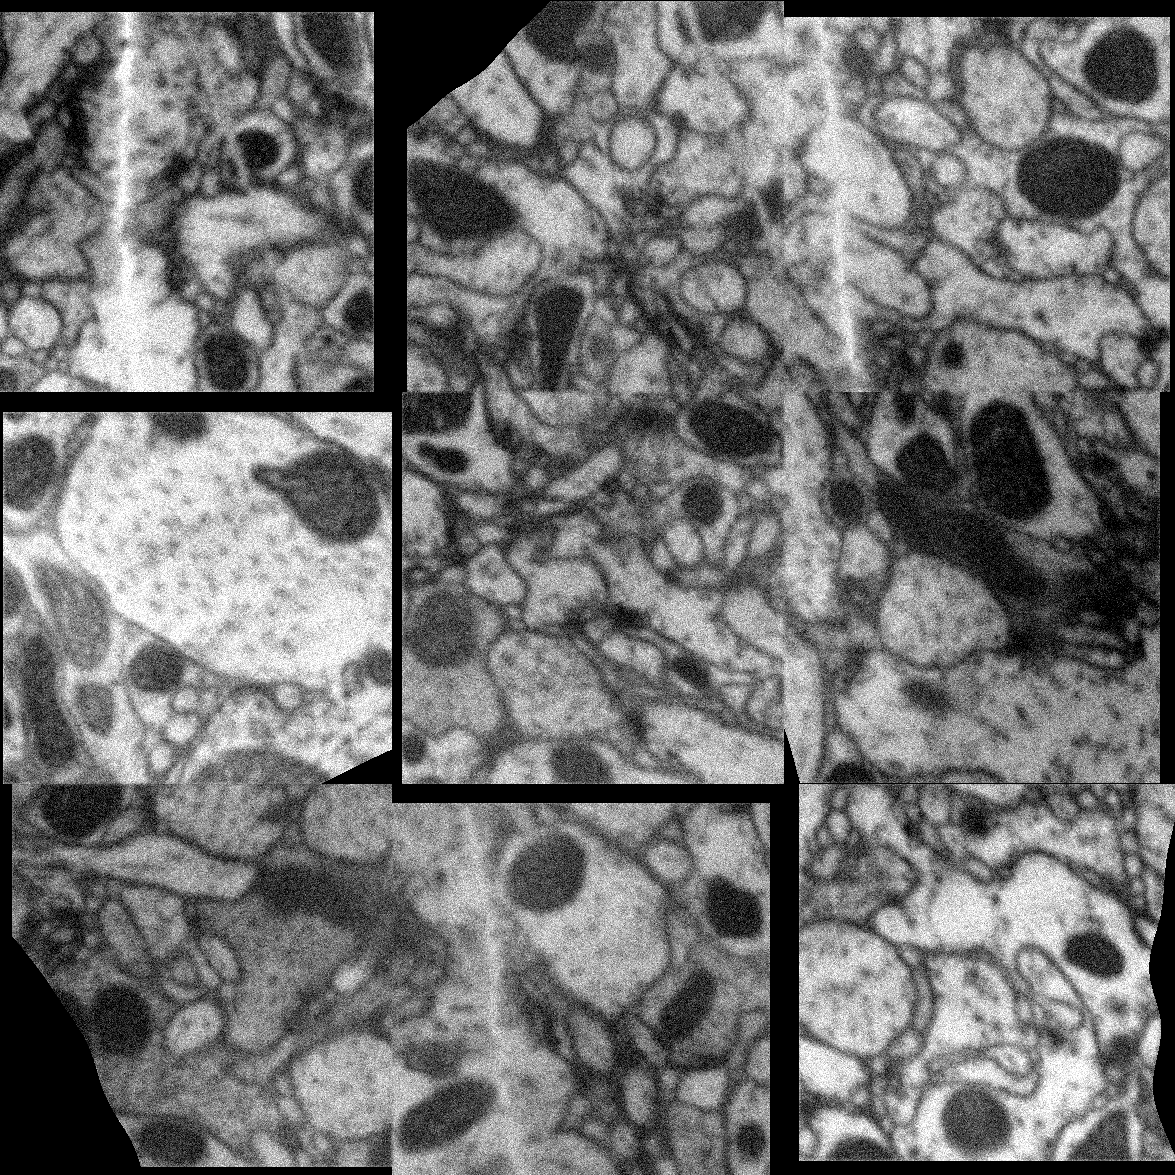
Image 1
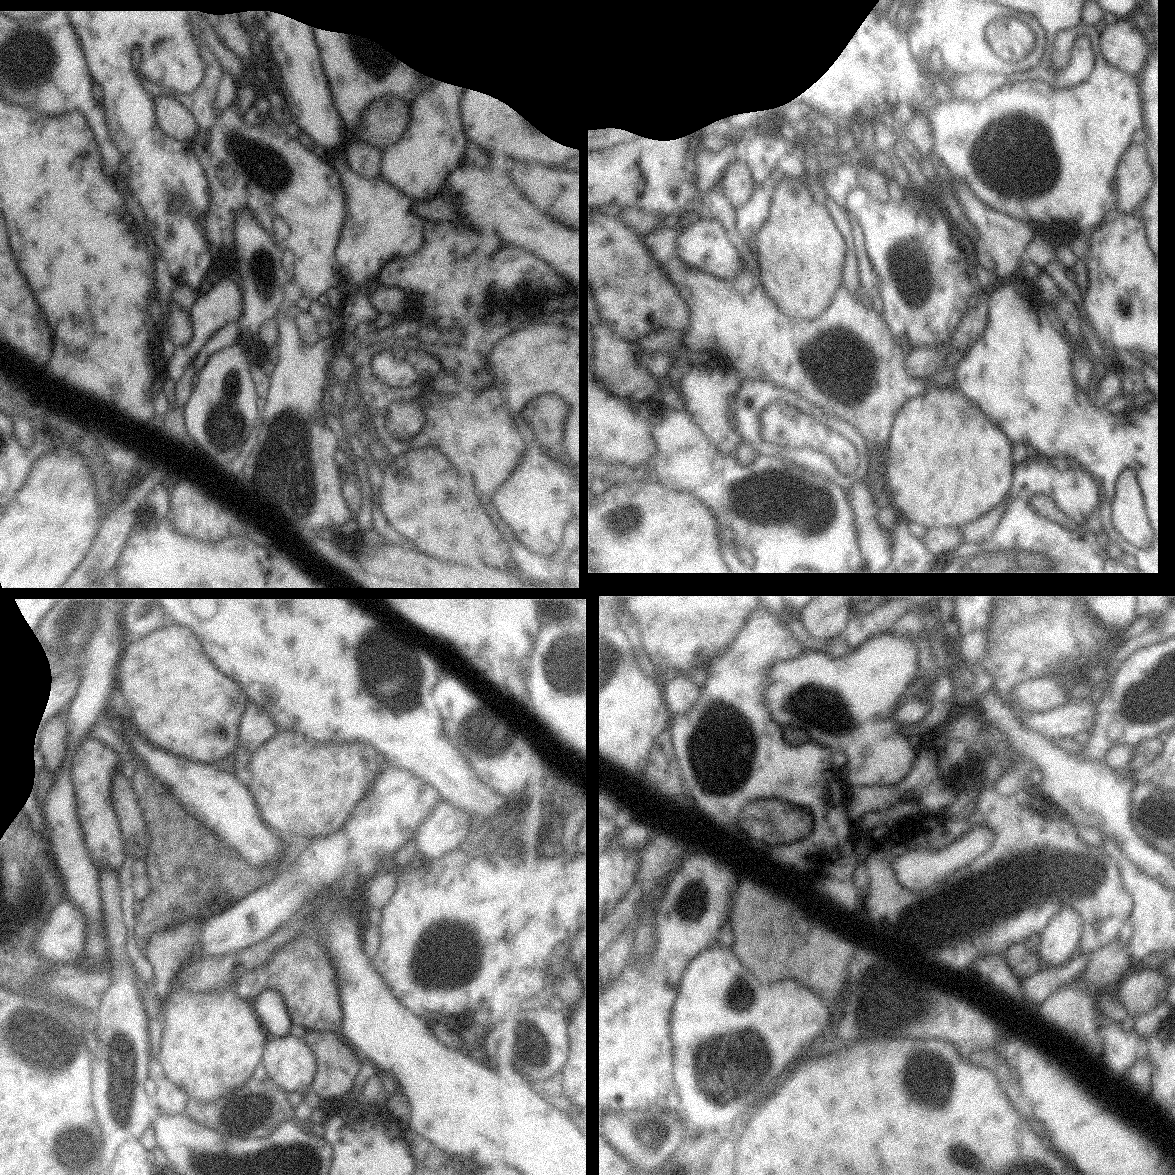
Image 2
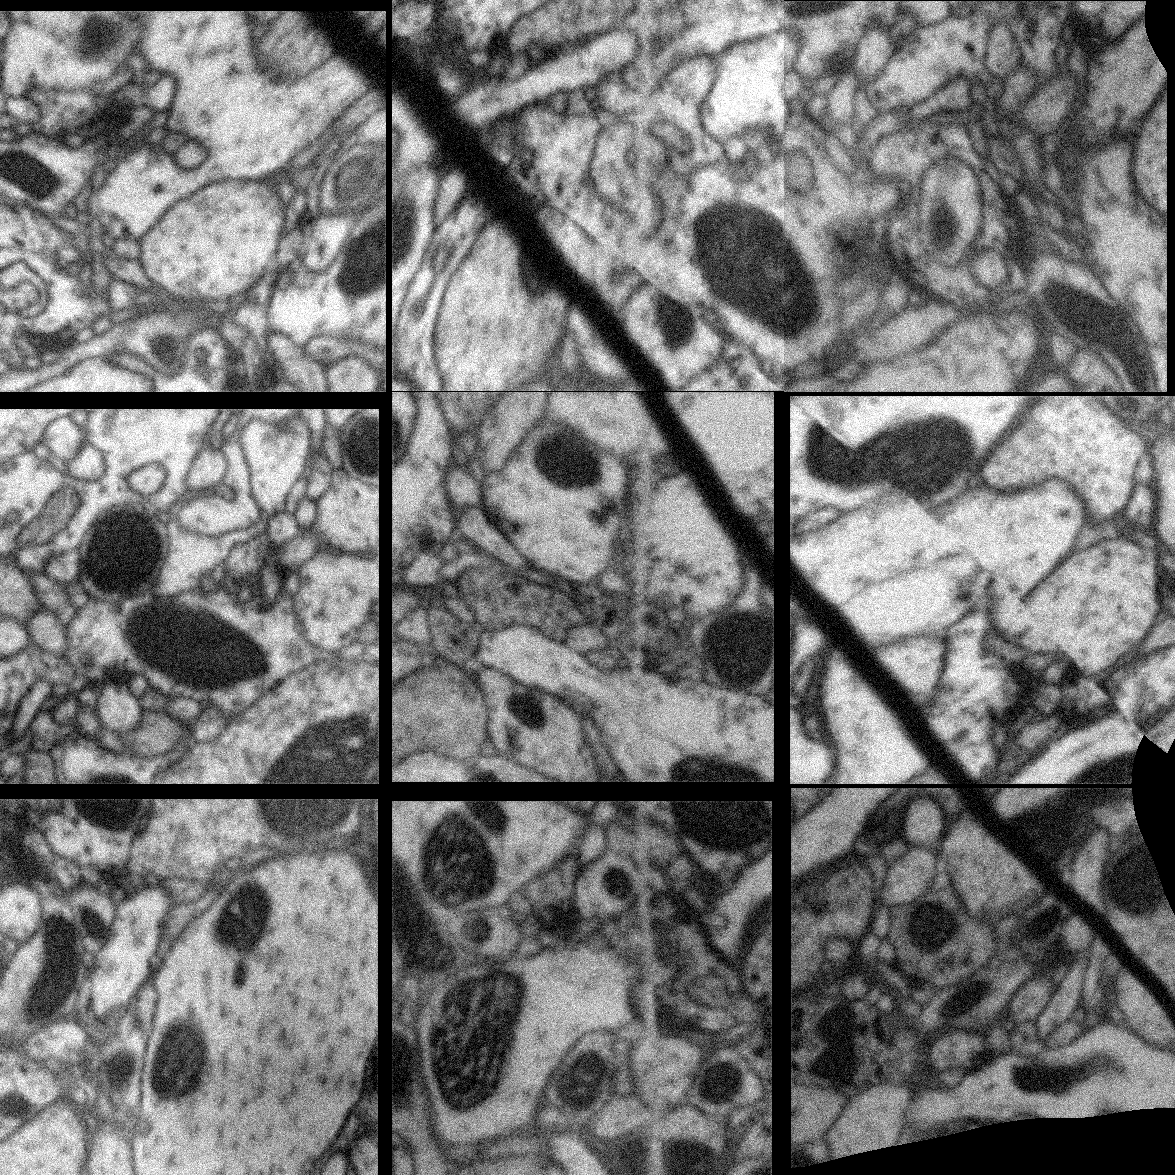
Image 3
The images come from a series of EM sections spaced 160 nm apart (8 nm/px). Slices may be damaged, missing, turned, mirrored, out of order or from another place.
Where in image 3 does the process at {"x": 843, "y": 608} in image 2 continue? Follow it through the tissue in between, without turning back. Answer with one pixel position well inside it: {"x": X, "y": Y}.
{"x": 349, "y": 382}

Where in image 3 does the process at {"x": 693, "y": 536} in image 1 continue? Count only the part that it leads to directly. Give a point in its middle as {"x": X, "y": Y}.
{"x": 115, "y": 711}

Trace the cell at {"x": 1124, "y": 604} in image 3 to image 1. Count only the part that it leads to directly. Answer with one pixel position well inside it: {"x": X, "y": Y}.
{"x": 239, "y": 812}

